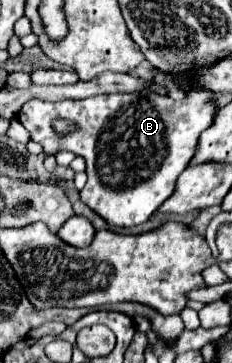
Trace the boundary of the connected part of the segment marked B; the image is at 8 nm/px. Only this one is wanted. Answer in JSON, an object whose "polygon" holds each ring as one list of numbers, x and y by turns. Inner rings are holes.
{"polygon":[[191,86,185,92,183,100,171,100,169,96,161,96,153,90,137,90,131,94,103,94,85,100,61,100,61,102,43,102,29,100,17,112,19,122,31,132,31,138,43,144,45,154,55,154,57,150,69,150,87,162,87,184,79,192,81,202,85,202,91,210,103,216,111,226,135,226,145,222,175,190,175,182,179,174,189,166,197,150,197,138,203,130,213,124,215,104,213,92,205,86],[69,118,77,122,79,130,65,138,57,138,51,128,51,120]]}

